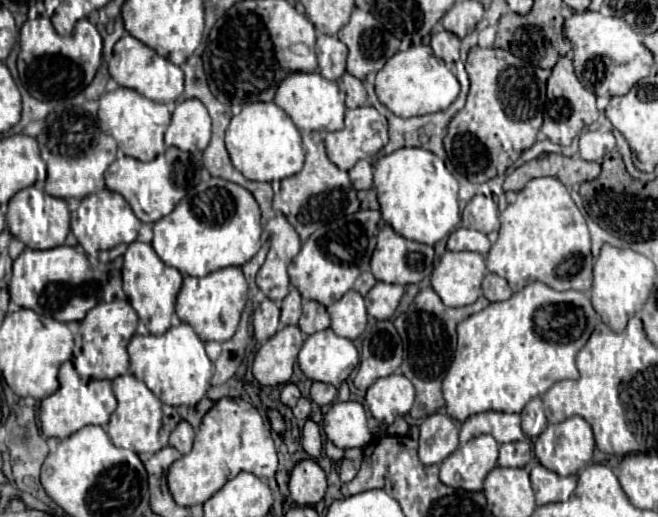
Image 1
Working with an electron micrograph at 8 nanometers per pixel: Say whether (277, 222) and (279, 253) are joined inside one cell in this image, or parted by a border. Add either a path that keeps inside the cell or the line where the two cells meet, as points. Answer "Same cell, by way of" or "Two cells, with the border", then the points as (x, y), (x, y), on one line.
Same cell, by way of (283, 237)

